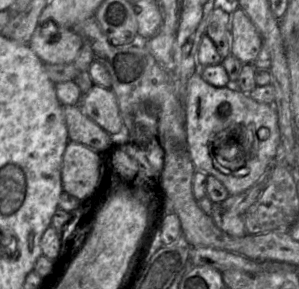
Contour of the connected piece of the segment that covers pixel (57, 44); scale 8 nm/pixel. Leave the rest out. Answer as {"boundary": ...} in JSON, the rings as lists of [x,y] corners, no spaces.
{"boundary":[[[47,21],[38,23],[28,45],[45,64],[70,64],[83,44],[82,37],[71,28]]]}

